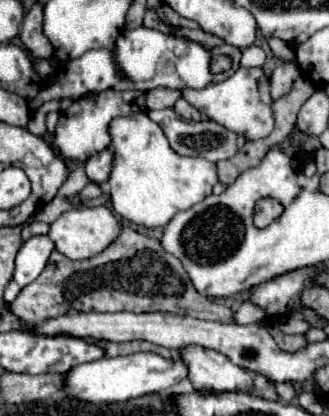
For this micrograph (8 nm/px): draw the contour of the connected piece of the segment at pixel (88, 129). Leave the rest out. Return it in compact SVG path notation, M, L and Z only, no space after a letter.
M107 89L105 93L97 95L95 99L77 99L69 109L61 111L59 123L53 133L53 143L65 159L75 159L75 161L83 163L91 155L97 155L99 151L109 147L109 143L111 143L111 135L107 131L109 121L113 117L129 115L135 111L145 111L145 93L141 93L141 91Z

